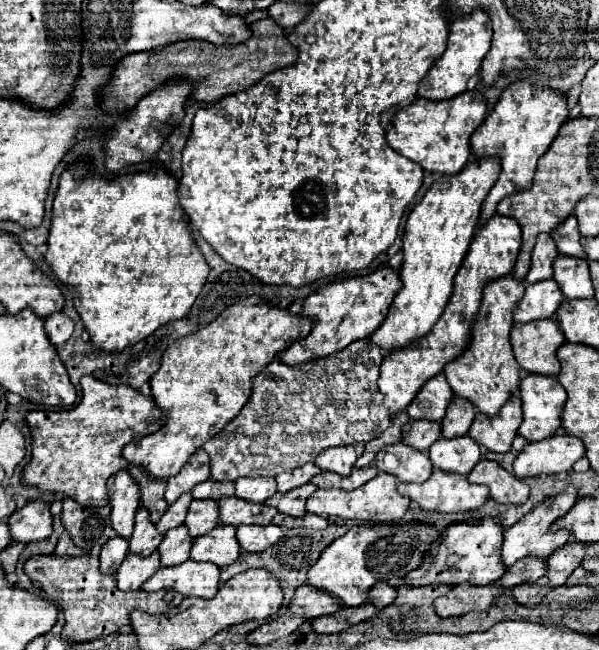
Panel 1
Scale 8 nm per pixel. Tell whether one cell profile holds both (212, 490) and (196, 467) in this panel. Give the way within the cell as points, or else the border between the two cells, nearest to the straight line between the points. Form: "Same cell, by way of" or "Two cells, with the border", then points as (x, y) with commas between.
Two cells, with the border (191, 493), (191, 490), (196, 485), (202, 484), (203, 482), (205, 482), (205, 480), (210, 479)

